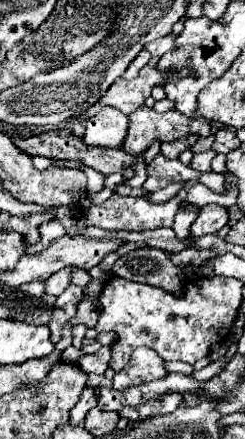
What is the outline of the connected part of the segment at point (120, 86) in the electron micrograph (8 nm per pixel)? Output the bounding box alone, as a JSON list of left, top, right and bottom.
[85,65,191,119]

